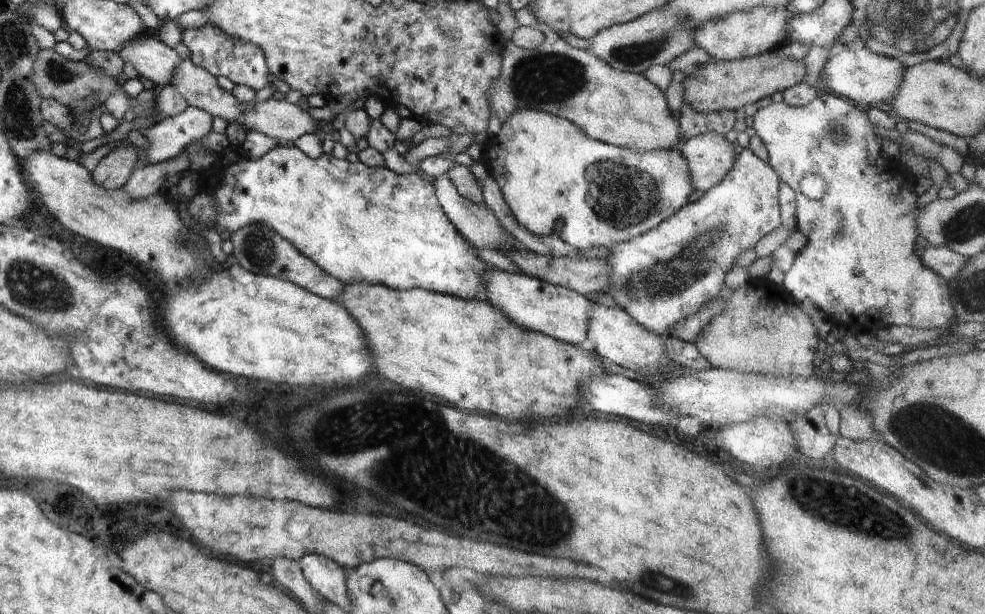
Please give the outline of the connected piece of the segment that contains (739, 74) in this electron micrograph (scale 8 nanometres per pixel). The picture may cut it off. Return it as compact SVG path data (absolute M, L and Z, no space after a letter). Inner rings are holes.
M776 52L763 53L759 56L746 56L741 60L718 61L711 59L698 72L684 76L684 101L696 112L736 111L766 96L787 90L806 78L805 62L784 58Z

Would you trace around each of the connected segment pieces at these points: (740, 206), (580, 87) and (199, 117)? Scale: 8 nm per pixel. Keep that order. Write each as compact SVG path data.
M743 148L736 156L732 170L698 200L682 206L668 220L656 228L620 244L608 247L610 254L604 258L610 266L610 286L606 293L638 325L652 334L669 337L674 324L699 312L714 301L725 286L725 277L734 266L736 258L755 248L757 242L781 225L778 203L780 178L768 163L757 158L751 150Z
M548 28L548 36L540 46L525 50L507 41L502 54L500 76L492 82L490 110L502 124L518 110L540 110L558 118L564 118L578 126L588 138L607 144L632 148L632 150L677 149L682 143L678 118L670 112L666 98L660 88L648 82L641 74L614 70L604 60L589 51L578 50L567 44L559 34Z
M188 106L176 117L162 118L144 130L150 147L145 150L148 165L174 159L192 142L202 142L213 131L213 117L204 110Z

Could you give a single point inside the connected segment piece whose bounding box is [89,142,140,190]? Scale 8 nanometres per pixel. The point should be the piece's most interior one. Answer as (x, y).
(112, 172)

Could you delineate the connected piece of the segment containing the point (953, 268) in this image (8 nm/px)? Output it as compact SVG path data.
M926 246L926 248L918 250L918 253L922 264L928 266L932 272L936 272L945 280L954 278L966 264L966 257L960 256L960 254L956 254L956 252L945 247Z

